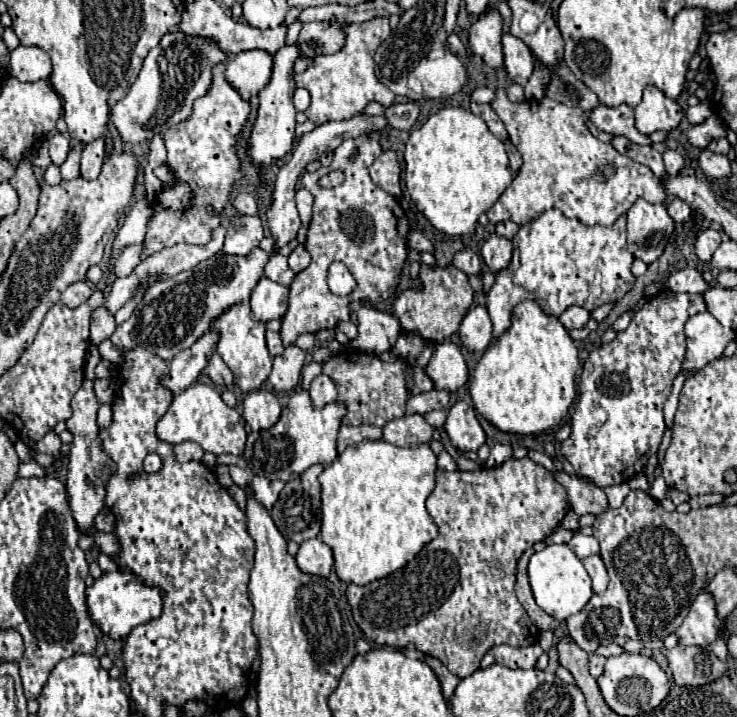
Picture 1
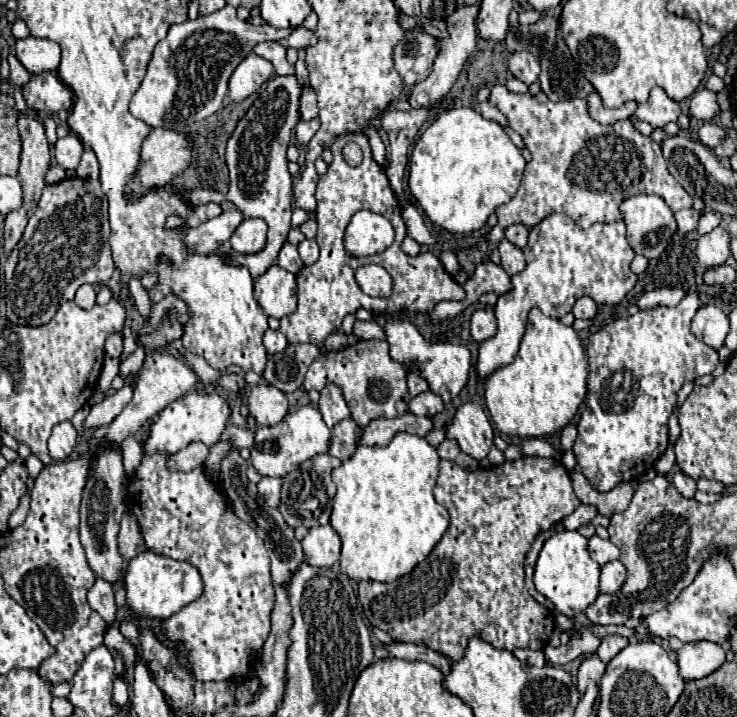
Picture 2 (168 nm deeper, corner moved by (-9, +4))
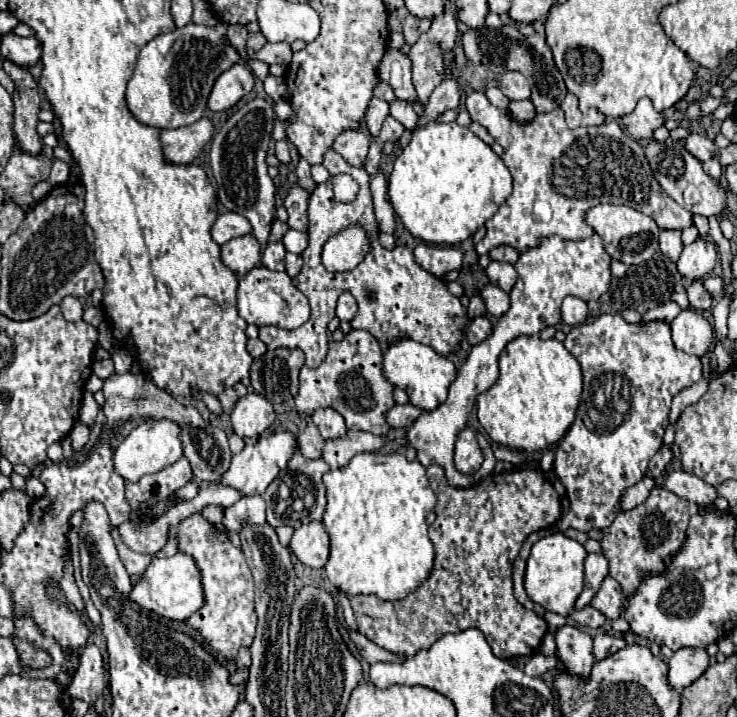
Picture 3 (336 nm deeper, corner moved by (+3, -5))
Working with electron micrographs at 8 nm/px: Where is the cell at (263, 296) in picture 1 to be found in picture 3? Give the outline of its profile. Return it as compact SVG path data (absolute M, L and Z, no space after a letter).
M264 266L252 268L238 286L238 314L256 326L276 326L276 328L298 328L302 326L308 316L308 300L306 296L292 284L292 278L286 272L272 272Z

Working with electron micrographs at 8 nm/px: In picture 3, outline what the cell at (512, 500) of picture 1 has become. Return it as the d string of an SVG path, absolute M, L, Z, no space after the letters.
M440 466L426 468L428 482L436 494L436 520L430 524L430 540L434 544L434 568L430 578L426 578L416 590L406 598L386 602L376 596L350 596L354 618L360 634L378 644L380 648L414 656L420 650L428 650L444 634L456 634L468 628L478 628L484 632L486 642L492 646L496 658L518 658L530 656L540 650L542 638L548 630L548 624L532 610L520 606L512 594L512 564L518 558L522 542L528 534L542 528L550 528L562 516L560 496L554 486L548 482L542 470L538 468L516 468L504 474L492 474L480 480L480 484L470 488L454 488L448 484L444 470Z

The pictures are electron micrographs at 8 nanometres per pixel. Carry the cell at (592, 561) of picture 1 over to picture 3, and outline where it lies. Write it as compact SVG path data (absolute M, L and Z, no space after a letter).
M606 576L602 586L600 586L600 590L592 598L590 606L600 610L602 614L606 614L610 620L618 618L622 614L622 606L624 606L624 596L622 596L620 584L614 578Z

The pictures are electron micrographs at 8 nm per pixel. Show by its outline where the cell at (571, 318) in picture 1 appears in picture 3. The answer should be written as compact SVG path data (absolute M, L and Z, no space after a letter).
M566 296L562 302L562 322L568 326L578 326L586 320L588 316L588 306L584 300L574 298L574 296Z

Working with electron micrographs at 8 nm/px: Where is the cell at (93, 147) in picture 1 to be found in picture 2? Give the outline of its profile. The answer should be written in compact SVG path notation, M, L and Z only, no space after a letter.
M90 147L84 149L82 161L76 167L76 175L82 177L82 179L98 179L100 167L98 167L98 159L96 159L96 155L94 155L94 151Z

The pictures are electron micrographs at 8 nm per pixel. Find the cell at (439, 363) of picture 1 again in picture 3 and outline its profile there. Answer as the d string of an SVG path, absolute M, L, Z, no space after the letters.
M410 338L390 344L390 348L384 352L384 358L382 358L382 370L390 384L406 390L410 402L426 412L434 410L438 404L446 400L448 388L456 378L456 368L448 358L436 354L432 348L420 342L414 342Z

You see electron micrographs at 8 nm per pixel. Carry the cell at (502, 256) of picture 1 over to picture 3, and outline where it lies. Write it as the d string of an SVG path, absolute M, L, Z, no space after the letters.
M492 260L488 264L488 268L486 268L486 274L488 274L490 282L496 284L496 286L500 286L504 292L510 292L512 290L512 284L516 282L516 270L508 262Z

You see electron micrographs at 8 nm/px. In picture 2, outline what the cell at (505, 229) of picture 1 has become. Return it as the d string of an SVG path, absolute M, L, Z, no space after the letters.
M520 223L510 225L510 227L506 229L506 239L508 239L510 243L514 243L516 247L524 249L526 243L528 243L528 229L526 229L524 225L520 225Z

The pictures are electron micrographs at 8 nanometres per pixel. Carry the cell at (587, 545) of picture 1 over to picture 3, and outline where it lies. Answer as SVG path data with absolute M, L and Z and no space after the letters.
M586 554L584 560L584 590L576 600L576 610L590 604L592 596L598 592L602 580L608 576L608 560L604 554Z

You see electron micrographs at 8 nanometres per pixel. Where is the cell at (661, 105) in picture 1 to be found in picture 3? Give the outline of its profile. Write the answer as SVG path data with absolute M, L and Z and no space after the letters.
M642 98L632 114L620 118L620 124L628 136L644 140L652 138L652 132L664 124L664 116L652 108L652 102L648 98Z

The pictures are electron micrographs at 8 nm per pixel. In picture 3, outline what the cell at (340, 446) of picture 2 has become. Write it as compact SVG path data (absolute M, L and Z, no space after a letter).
M306 418L306 430L298 436L300 440L300 454L304 458L322 458L322 448L324 448L324 438L320 436L320 432L316 430L316 426L312 424L310 418Z

